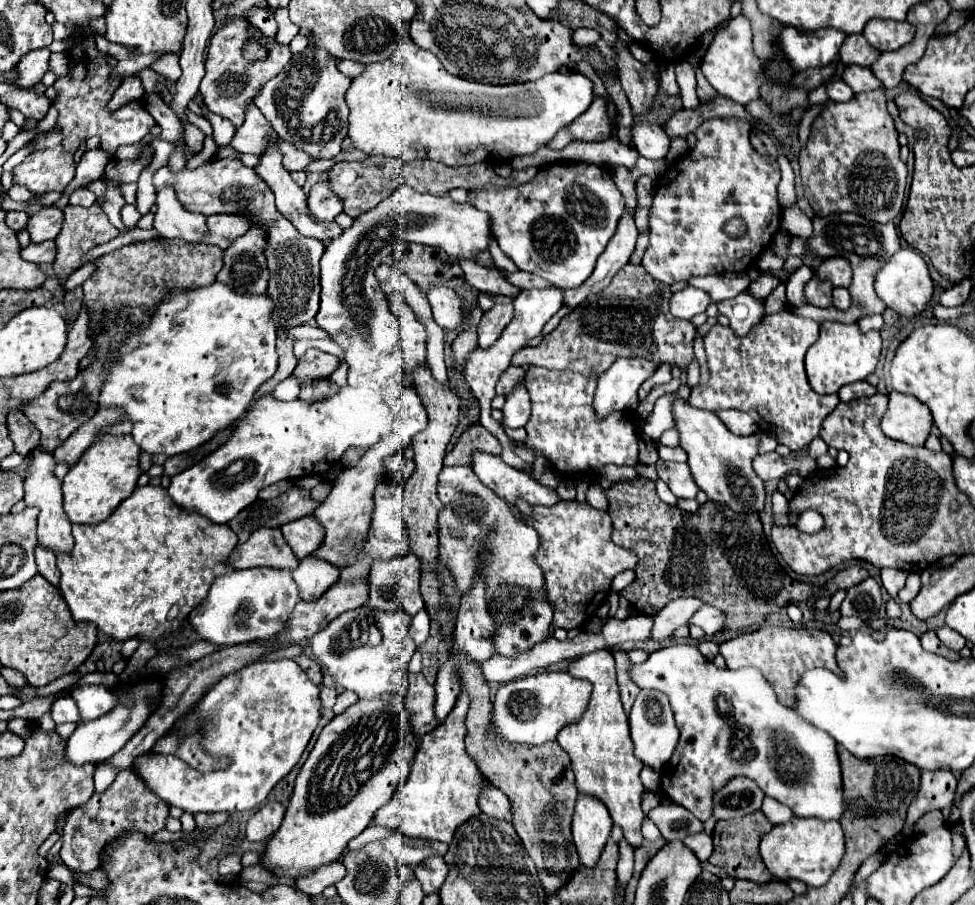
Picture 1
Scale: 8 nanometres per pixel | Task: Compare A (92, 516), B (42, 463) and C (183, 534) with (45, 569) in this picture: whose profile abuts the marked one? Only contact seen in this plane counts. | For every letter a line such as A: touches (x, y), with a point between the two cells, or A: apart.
A: apart
B: touches (46, 546)
C: touches (57, 567)

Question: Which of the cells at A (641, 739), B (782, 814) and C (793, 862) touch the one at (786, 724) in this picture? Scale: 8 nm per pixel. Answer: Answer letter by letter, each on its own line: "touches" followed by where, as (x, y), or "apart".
A: touches (672, 714)
B: touches (782, 802)
C: touches (816, 816)

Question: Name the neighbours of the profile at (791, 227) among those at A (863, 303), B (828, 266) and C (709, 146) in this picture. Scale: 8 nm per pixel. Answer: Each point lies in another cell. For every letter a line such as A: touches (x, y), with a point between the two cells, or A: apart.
A: touches (811, 229)
B: apart
C: touches (780, 220)

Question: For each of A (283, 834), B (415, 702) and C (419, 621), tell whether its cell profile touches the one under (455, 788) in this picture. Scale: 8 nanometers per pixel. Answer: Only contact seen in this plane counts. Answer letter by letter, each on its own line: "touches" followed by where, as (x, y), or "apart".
A: touches (400, 785)
B: touches (429, 732)
C: apart

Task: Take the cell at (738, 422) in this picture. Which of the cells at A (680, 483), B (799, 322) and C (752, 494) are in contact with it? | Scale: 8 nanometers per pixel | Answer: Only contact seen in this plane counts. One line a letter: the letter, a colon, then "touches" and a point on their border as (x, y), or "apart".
A: apart
B: touches (744, 412)
C: touches (730, 429)

